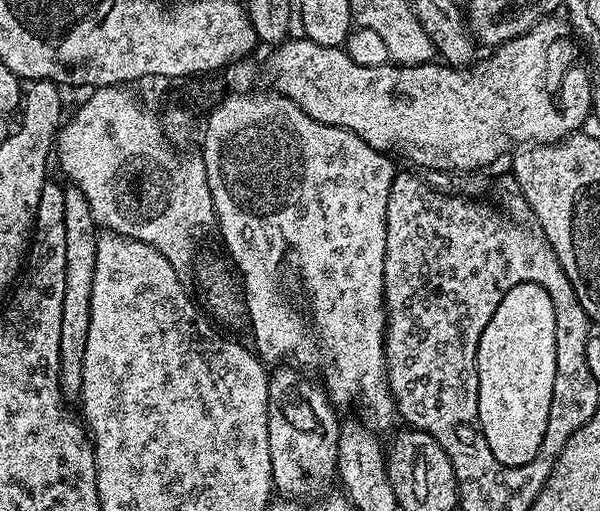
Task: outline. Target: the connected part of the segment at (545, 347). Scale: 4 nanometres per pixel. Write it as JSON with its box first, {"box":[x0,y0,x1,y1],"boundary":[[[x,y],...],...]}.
{"box":[475,284,555,466],"boundary":[[[515,284],[499,300],[499,308],[483,328],[477,345],[475,385],[477,387],[477,423],[491,448],[493,458],[504,466],[522,466],[535,460],[539,444],[547,432],[551,412],[551,392],[555,388],[555,308],[551,296],[539,284]]]}

